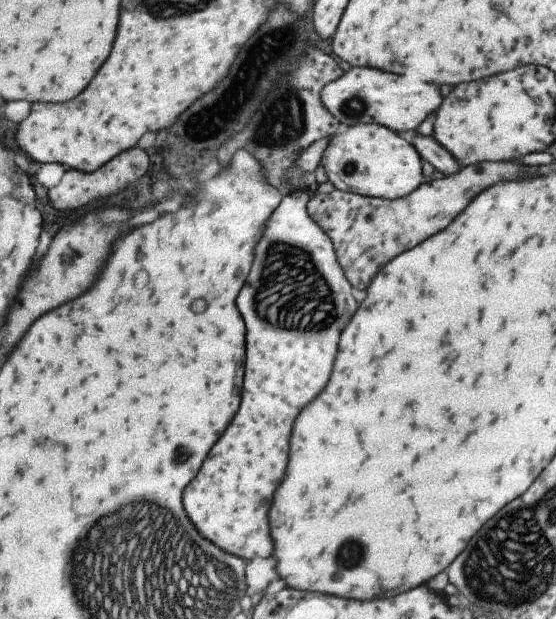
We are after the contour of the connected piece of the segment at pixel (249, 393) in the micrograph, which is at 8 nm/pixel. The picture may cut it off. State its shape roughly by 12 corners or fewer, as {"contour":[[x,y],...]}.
{"contour":[[284,193],[245,289],[243,395],[183,489],[195,529],[267,558],[303,403],[355,299],[308,195]]}

